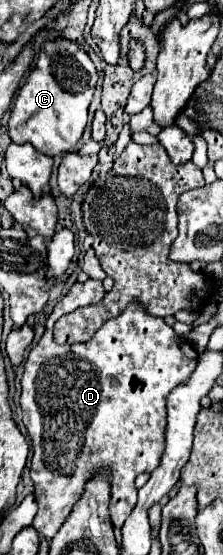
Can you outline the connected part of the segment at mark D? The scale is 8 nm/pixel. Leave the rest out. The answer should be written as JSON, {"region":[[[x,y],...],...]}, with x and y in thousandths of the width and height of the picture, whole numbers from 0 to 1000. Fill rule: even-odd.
{"region":[[[386,505],[377,512],[341,508],[314,526],[251,548],[242,562],[215,569],[206,598],[188,613],[135,631],[108,677],[99,677],[99,710],[90,710],[90,735],[99,735],[99,760],[143,789],[143,840],[135,858],[152,865],[152,890],[170,894],[170,926],[152,933],[152,951],[197,966],[233,969],[269,948],[287,944],[296,930],[314,926],[332,905],[368,894],[368,879],[386,865],[422,854],[439,840],[502,840],[502,901],[493,901],[493,930],[511,948],[547,948],[556,937],[583,930],[619,883],[601,879],[601,865],[637,850],[691,850],[709,843],[717,825],[735,818],[735,778],[744,778],[744,714],[798,699],[807,692],[843,688],[879,667],[888,634],[843,616],[807,609],[771,587],[735,580],[717,569],[682,569],[655,562],[637,544],[583,544],[538,569],[466,580],[466,587],[413,605],[413,613],[377,620],[269,623],[233,609],[242,580],[332,562],[359,551],[448,544],[466,533],[457,508]]]}

